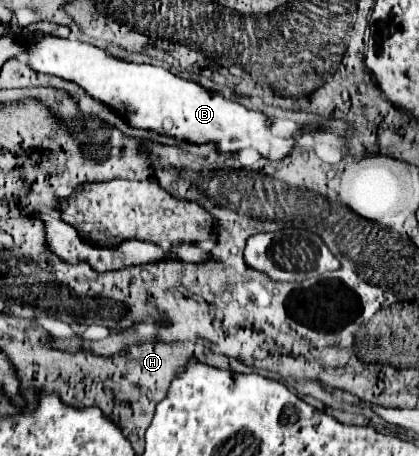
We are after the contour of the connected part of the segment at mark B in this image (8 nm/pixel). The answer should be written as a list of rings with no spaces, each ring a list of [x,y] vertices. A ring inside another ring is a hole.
[[[21,34],[21,38],[25,38],[27,44],[33,44],[29,48],[29,64],[33,70],[77,82],[93,98],[113,106],[123,118],[131,122],[131,126],[179,136],[189,142],[215,142],[221,152],[255,148],[261,156],[269,160],[279,160],[289,154],[295,142],[293,138],[275,138],[269,130],[265,114],[247,110],[237,102],[225,100],[221,94],[213,94],[201,88],[197,82],[179,78],[165,68],[117,60],[105,50],[77,40],[61,40],[53,36],[31,38],[29,34]]]

